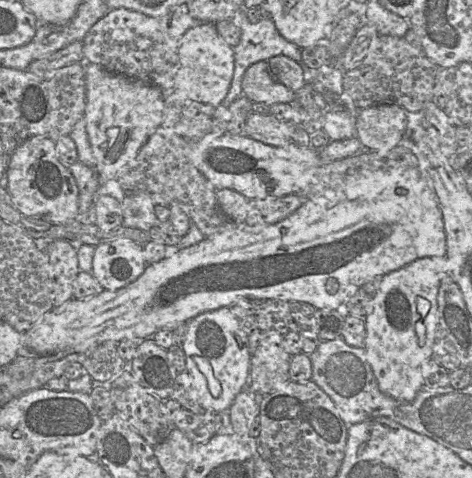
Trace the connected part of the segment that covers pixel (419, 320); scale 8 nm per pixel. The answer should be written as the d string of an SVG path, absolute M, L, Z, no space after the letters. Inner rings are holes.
M424 257L381 277L381 283L365 315L365 351L381 392L412 401L423 388L426 364L433 358L437 330L437 294L441 276L447 272L443 257Z

